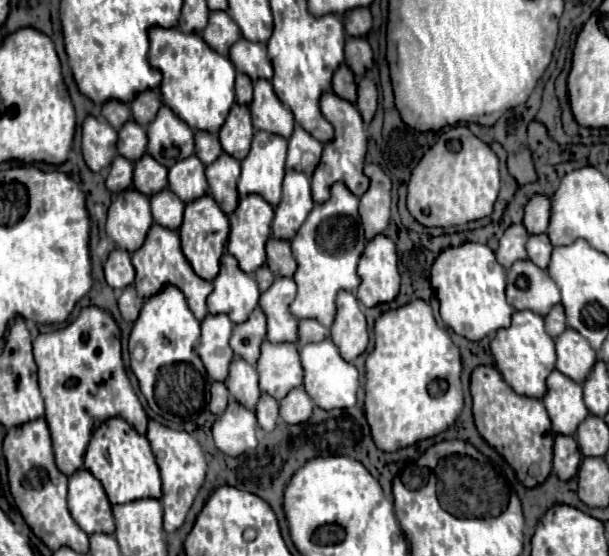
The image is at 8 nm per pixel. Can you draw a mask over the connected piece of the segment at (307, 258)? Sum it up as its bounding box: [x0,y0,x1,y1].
[290,183,366,327]

